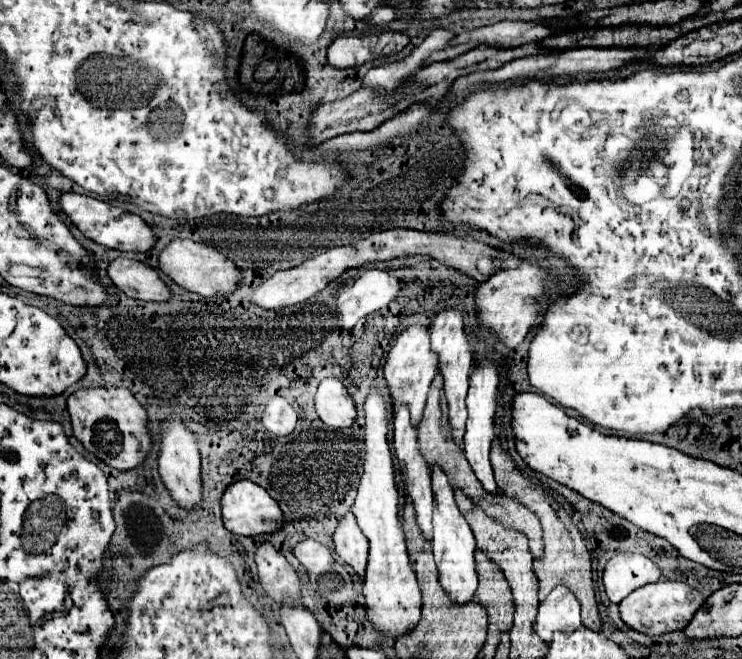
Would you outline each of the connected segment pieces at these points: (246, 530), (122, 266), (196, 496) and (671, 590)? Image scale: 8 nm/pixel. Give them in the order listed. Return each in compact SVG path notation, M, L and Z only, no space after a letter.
M239 480L227 486L221 498L221 510L223 510L223 526L229 532L241 534L241 536L257 536L265 532L275 532L283 522L279 504L267 494L265 488L261 488L259 484L251 480Z
M117 258L109 264L109 278L127 296L143 302L165 302L171 298L169 286L159 278L159 274L137 260Z
M169 418L163 422L161 434L161 452L159 452L159 476L169 490L171 498L179 508L191 512L201 504L201 460L199 460L199 442L193 432L185 428L181 420Z
M655 582L631 592L619 604L619 616L627 628L643 632L647 636L659 636L665 632L683 630L691 622L693 614L703 606L703 602L703 596L697 590L689 588L685 582Z

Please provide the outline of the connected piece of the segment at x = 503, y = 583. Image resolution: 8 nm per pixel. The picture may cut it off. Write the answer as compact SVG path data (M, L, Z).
M477 550L477 574L479 574L479 592L475 594L475 602L479 602L489 616L491 632L509 632L513 628L513 612L515 602L509 590L509 584L499 572L499 566L491 564L483 552Z

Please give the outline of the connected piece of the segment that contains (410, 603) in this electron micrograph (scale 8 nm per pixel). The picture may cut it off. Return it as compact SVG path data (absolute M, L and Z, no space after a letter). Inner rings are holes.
M371 388L365 400L365 418L367 418L367 460L365 472L359 482L359 492L353 504L355 520L369 540L369 562L367 574L363 582L363 608L367 610L367 620L371 626L397 640L405 632L413 630L419 624L421 616L421 592L411 570L411 562L407 556L405 536L399 524L399 494L395 486L395 470L393 470L393 454L387 442L387 420L385 420L385 402L379 396L377 388Z

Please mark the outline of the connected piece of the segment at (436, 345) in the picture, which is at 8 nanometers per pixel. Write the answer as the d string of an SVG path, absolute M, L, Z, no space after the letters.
M453 308L437 314L429 334L431 334L431 350L433 354L437 354L439 372L443 374L443 390L449 404L449 424L453 430L453 438L463 448L463 432L465 432L465 420L467 420L465 398L467 398L467 388L469 388L469 372L473 366L473 356L469 352L469 342L463 330L463 314L455 312Z

